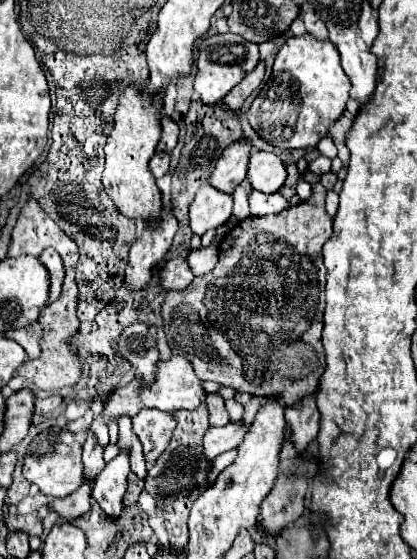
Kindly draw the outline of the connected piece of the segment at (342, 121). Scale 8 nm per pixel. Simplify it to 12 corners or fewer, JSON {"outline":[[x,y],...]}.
{"outline":[[343,115],[329,127],[339,159],[343,165],[349,161],[345,135],[353,125],[353,119]]}

